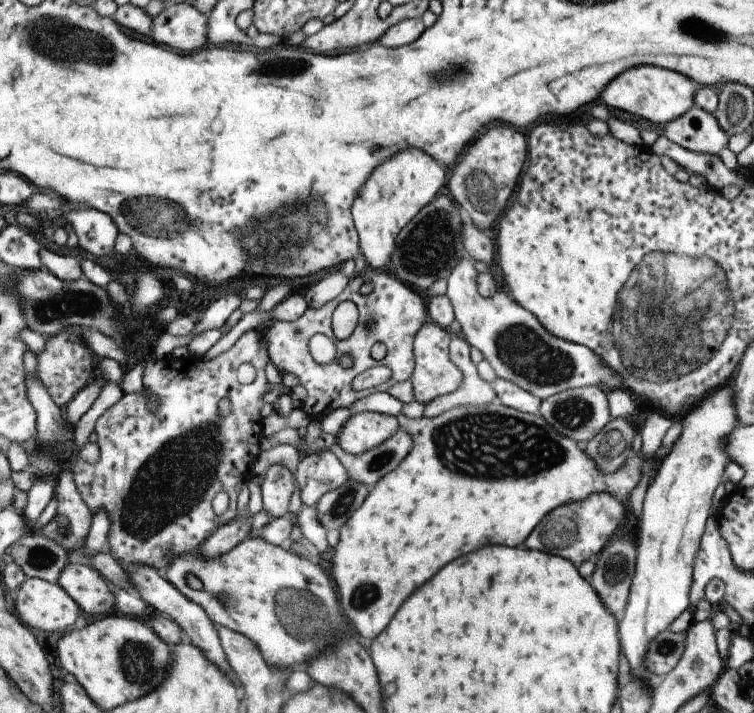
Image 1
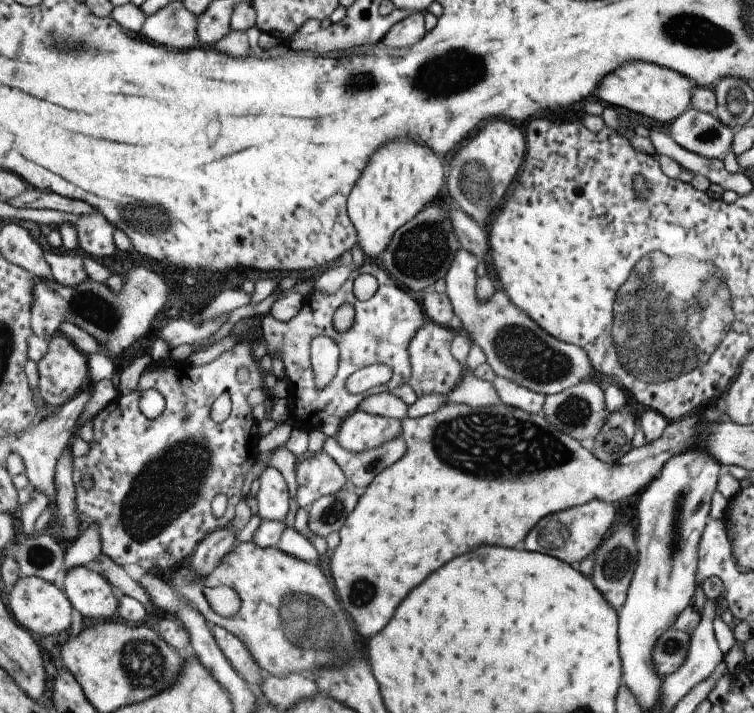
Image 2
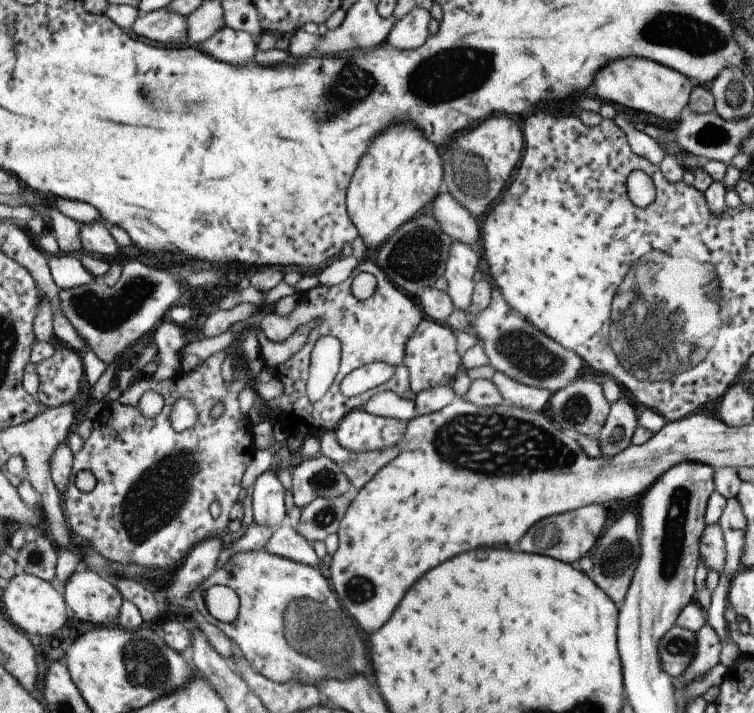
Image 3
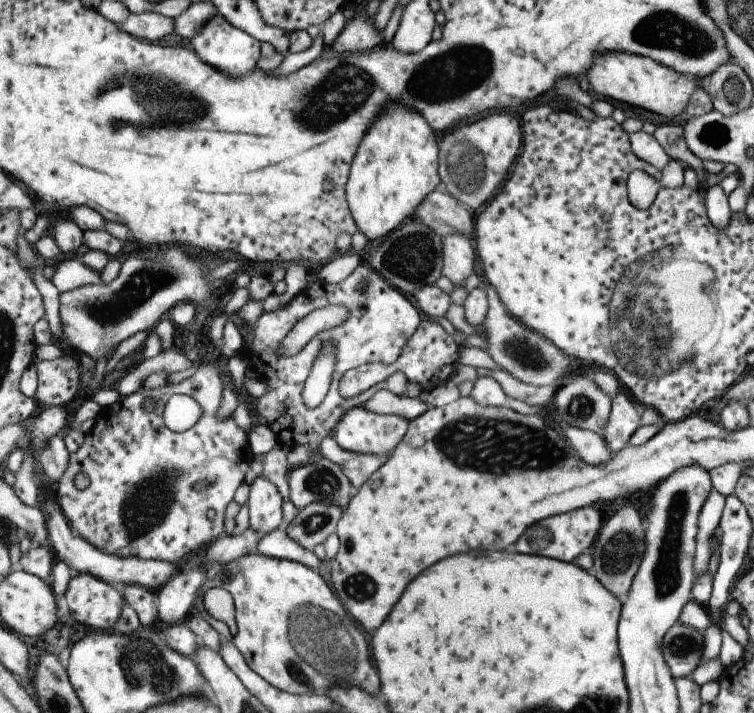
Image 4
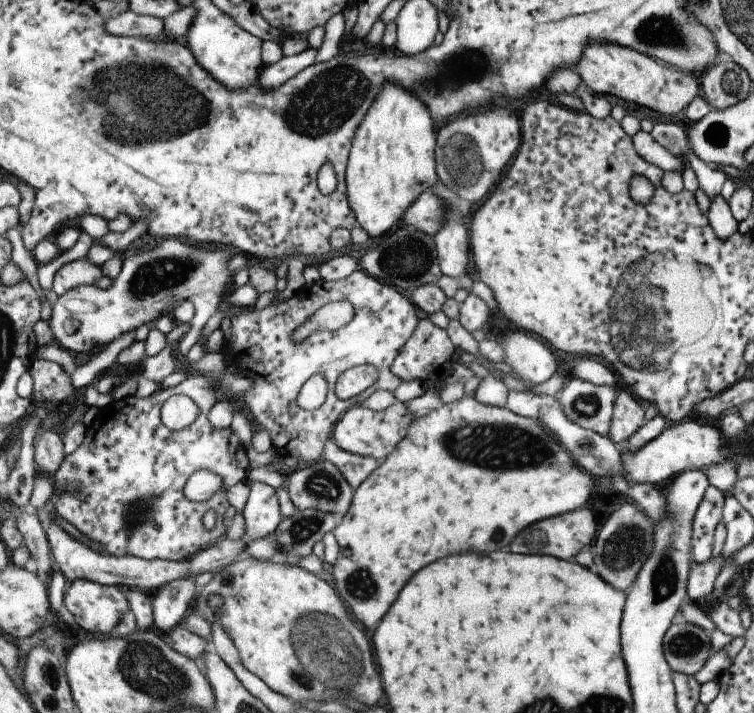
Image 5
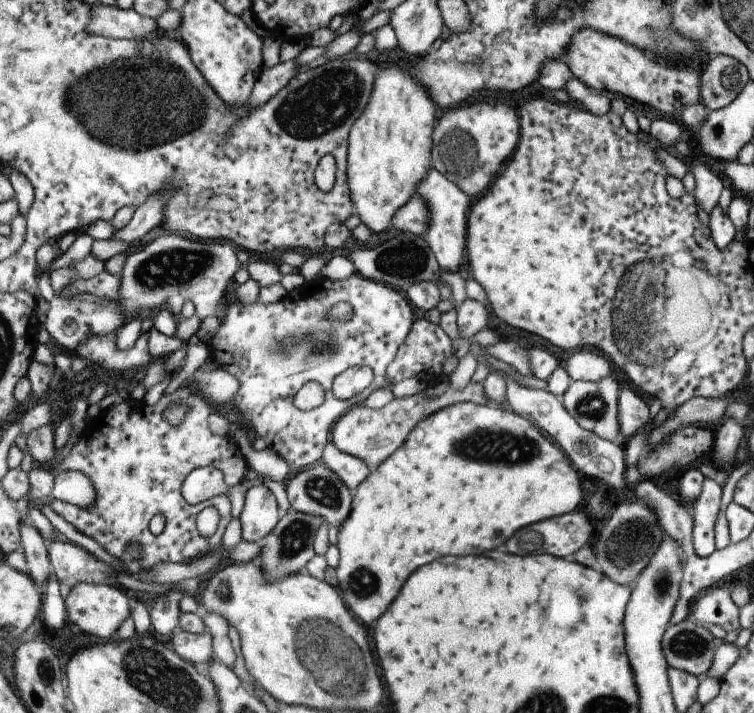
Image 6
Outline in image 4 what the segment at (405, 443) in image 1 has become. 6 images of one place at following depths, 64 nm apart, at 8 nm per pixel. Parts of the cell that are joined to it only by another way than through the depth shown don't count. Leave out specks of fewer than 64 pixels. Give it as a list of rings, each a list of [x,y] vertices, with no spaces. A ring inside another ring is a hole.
[[[333,434],[329,438],[325,438],[325,442],[321,444],[321,456],[339,464],[357,490],[361,490],[365,486],[365,482],[369,482],[371,476],[391,460],[391,456],[381,456],[381,454],[349,452],[339,446],[339,442]]]

